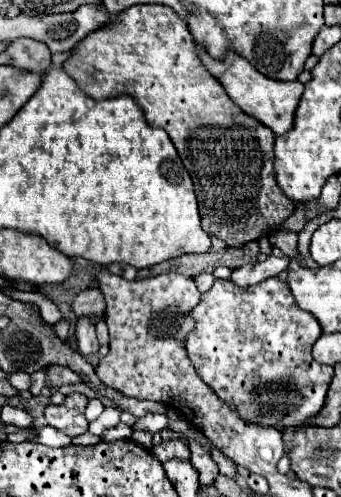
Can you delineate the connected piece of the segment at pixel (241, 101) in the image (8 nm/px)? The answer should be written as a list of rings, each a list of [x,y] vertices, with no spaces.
[[[195,44],[195,50],[197,50],[197,56],[199,56],[201,64],[221,82],[221,86],[225,88],[225,92],[231,96],[231,100],[235,100],[235,104],[239,108],[243,108],[243,112],[247,112],[249,116],[253,116],[259,122],[263,122],[275,134],[285,134],[293,126],[293,114],[295,114],[297,102],[299,102],[299,98],[303,94],[303,84],[299,80],[295,80],[295,82],[277,82],[277,80],[271,80],[271,78],[263,76],[261,72],[257,72],[249,64],[249,60],[245,60],[243,56],[239,56],[233,50],[225,52],[221,60],[213,58],[205,50],[205,46],[201,46],[201,44]]]

